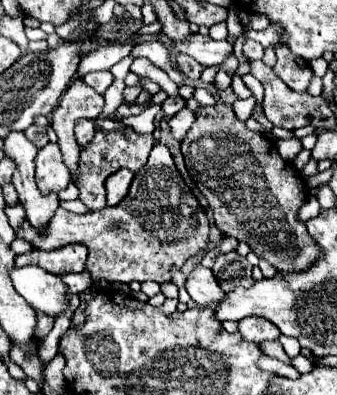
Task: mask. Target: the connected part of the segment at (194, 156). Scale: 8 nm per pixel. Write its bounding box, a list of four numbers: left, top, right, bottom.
[181,102,321,274]

